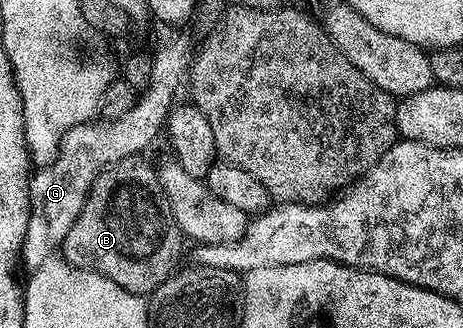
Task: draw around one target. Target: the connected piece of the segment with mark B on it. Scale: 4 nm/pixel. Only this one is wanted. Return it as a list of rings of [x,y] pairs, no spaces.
[[[137,155],[120,159],[94,180],[84,207],[80,215],[76,215],[76,223],[72,223],[72,231],[68,231],[60,250],[61,256],[65,257],[69,265],[100,272],[124,291],[139,295],[153,293],[159,283],[175,272],[184,244],[182,232],[170,209],[169,199],[162,189],[159,170],[155,167],[153,169],[144,158],[146,157]]]

